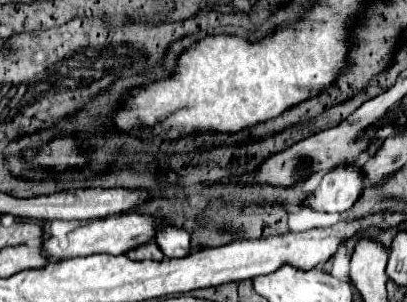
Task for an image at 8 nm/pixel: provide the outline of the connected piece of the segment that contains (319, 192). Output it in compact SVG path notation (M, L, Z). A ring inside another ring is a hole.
M339 165L331 169L319 187L305 199L313 211L347 211L361 197L365 173L359 165Z

